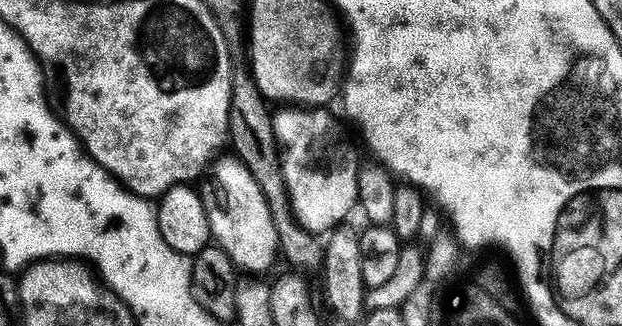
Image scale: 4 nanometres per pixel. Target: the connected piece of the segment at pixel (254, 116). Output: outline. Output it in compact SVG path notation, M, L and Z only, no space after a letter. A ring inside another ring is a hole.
M235 73L232 75L231 134L229 137L232 149L235 148L236 157L253 174L254 180L258 182L262 193L265 194L266 202L269 204L269 210L273 217L273 224L277 227L280 253L284 261L287 260L293 267L303 272L318 271L324 263L324 243L304 228L295 218L287 194L287 184L284 182L282 155L275 136L274 117L268 101L257 90L255 80L249 74L247 75L247 84L253 84L251 85L251 92L247 92L247 96L239 96L239 78Z

